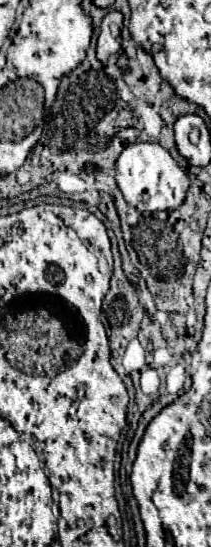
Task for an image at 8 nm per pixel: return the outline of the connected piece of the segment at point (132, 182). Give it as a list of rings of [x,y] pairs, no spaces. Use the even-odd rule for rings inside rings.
[[[137,142],[127,146],[117,158],[117,186],[123,192],[127,204],[143,212],[157,210],[177,210],[189,192],[191,180],[187,170],[183,170],[173,156],[155,142]]]

